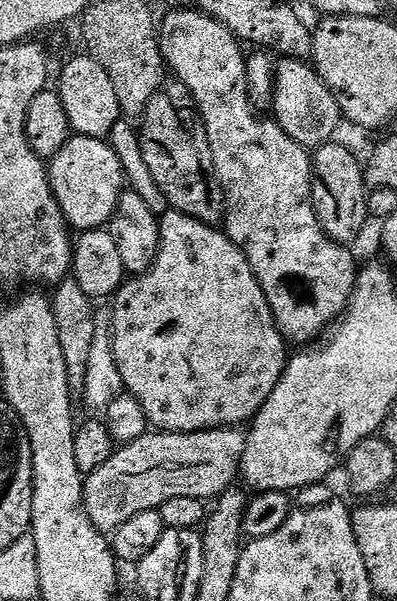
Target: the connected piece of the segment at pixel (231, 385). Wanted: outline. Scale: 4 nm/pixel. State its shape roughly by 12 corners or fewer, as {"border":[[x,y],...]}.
{"border":[[169,210],[112,352],[160,433],[255,416],[290,358],[244,252]]}

